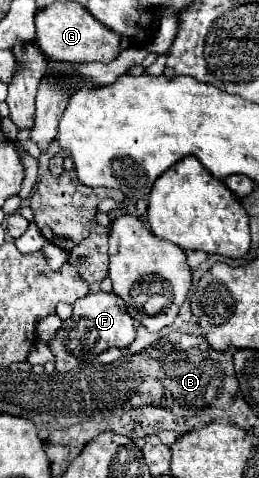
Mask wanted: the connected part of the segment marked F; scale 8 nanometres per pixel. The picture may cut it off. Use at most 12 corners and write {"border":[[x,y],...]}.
{"border":[[90,291],[48,341],[70,371],[136,337],[116,293]]}

